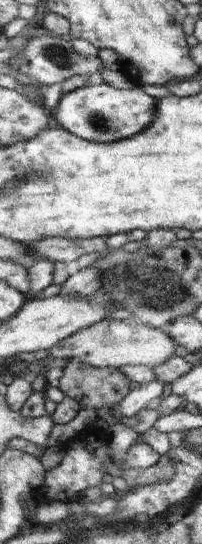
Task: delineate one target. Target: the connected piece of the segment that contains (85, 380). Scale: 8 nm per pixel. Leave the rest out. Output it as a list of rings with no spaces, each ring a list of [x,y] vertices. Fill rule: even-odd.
[[[71,359],[58,388],[65,398],[76,400],[81,408],[99,410],[121,403],[130,393],[131,382],[121,368],[95,368]],[[105,381],[119,381],[119,385],[109,385]]]

